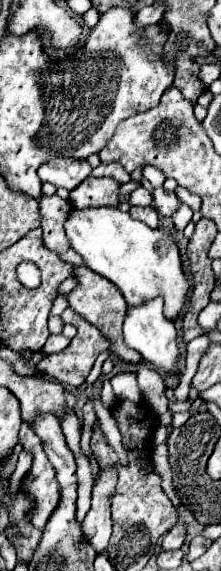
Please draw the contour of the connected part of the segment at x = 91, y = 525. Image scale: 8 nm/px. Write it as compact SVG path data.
M99 471L93 487L91 509L83 521L83 539L93 545L95 553L105 553L111 537L111 519L109 519L109 495L113 495L113 483L117 479L117 471Z

